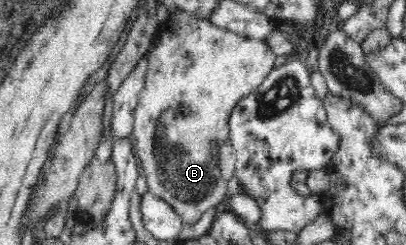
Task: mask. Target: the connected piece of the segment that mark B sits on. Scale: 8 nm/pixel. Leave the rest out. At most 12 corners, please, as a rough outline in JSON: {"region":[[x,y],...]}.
{"region":[[159,26],[134,112],[150,194],[193,225],[235,173],[265,41]]}

